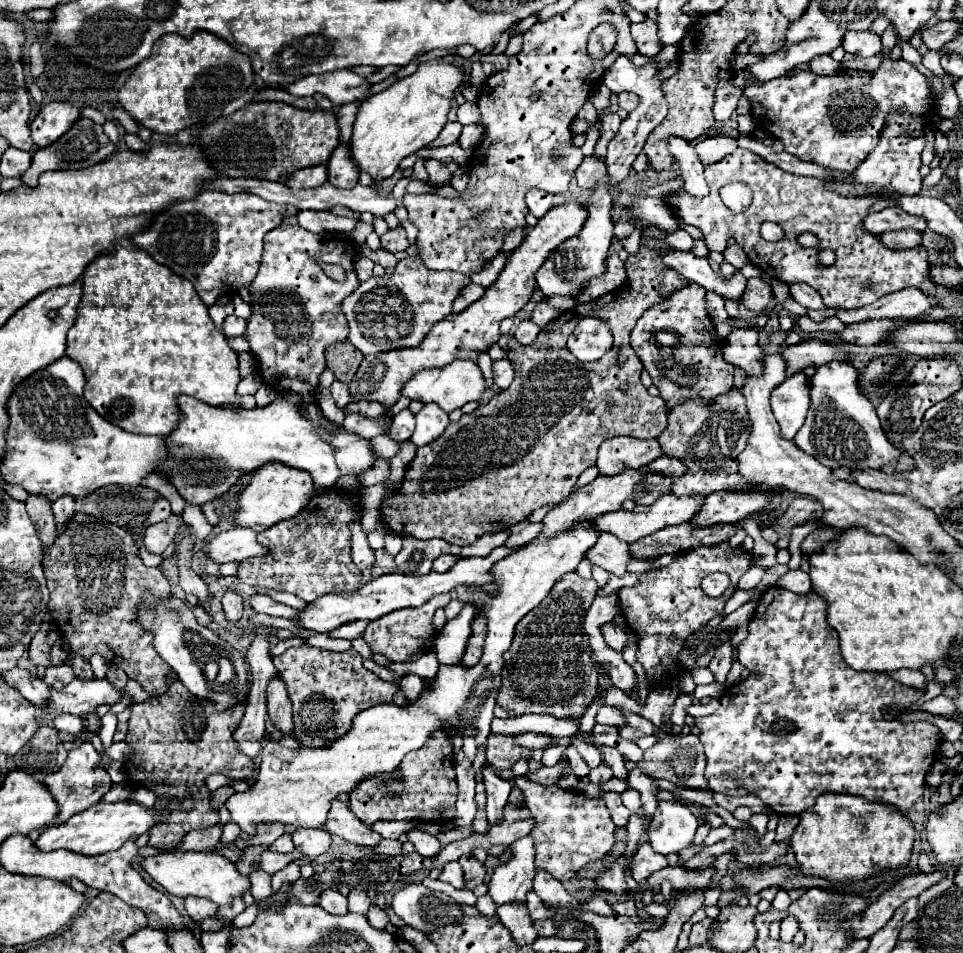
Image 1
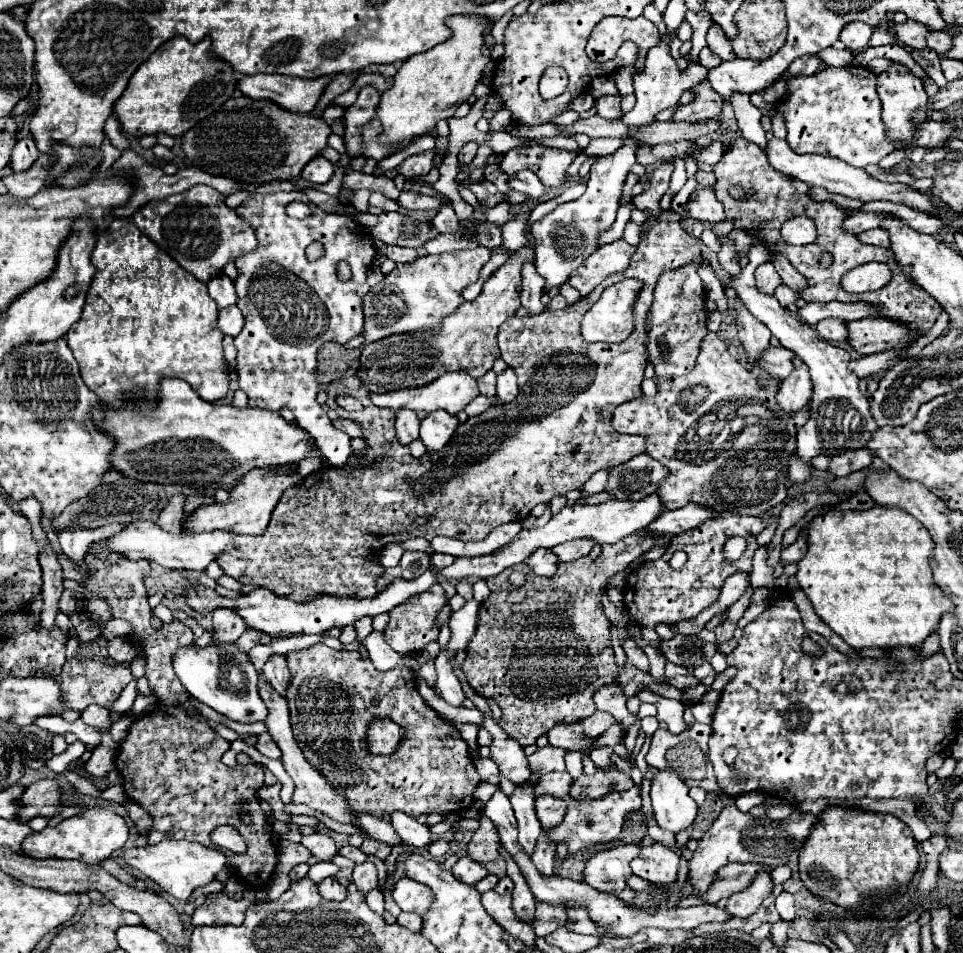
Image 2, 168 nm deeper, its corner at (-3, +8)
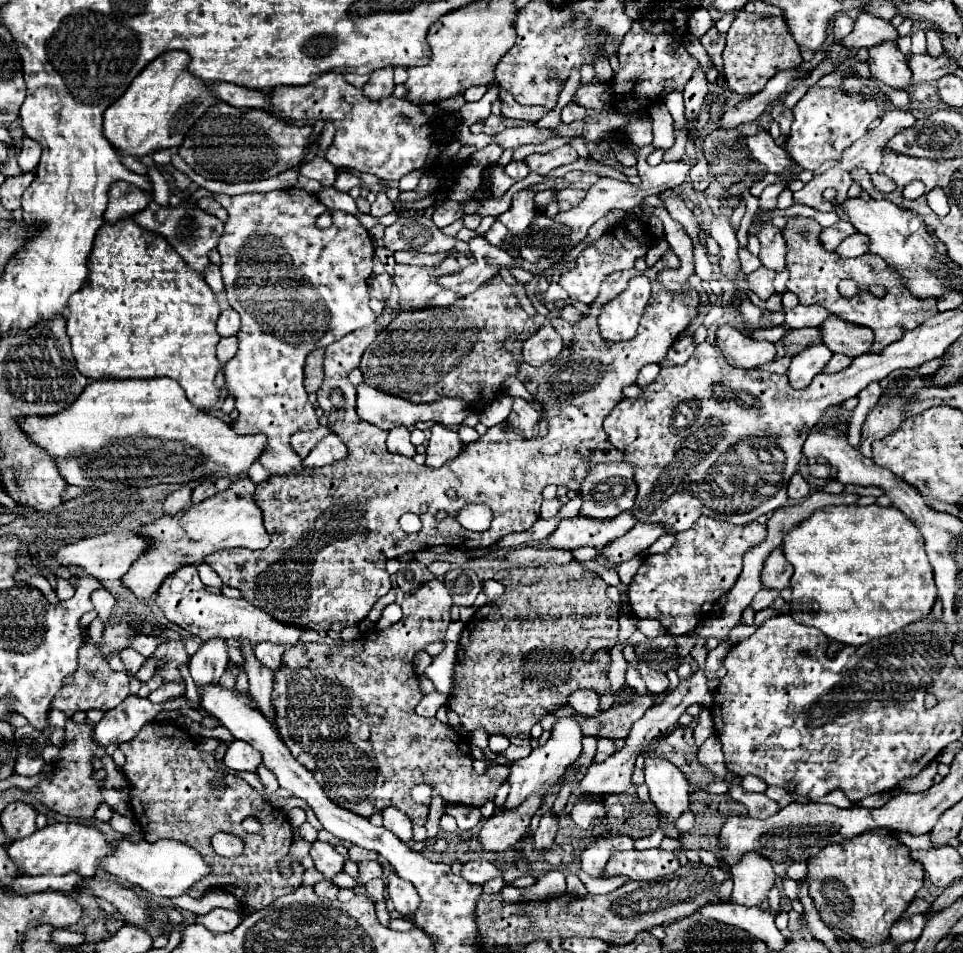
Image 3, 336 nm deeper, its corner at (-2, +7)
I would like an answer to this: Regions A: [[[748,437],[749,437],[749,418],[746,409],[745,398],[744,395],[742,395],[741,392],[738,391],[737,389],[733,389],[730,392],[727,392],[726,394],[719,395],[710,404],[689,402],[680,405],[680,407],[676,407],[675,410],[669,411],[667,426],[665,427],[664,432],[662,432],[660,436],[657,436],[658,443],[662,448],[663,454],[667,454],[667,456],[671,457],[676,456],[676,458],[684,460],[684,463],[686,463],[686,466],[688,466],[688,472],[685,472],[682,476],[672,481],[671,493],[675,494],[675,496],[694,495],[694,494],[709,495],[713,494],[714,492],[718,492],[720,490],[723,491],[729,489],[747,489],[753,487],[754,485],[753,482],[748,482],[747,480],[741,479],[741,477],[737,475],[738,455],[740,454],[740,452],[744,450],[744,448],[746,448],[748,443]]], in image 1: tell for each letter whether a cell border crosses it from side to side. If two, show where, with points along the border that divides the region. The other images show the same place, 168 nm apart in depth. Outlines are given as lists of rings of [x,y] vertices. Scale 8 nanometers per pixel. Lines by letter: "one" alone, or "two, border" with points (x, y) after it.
A: one

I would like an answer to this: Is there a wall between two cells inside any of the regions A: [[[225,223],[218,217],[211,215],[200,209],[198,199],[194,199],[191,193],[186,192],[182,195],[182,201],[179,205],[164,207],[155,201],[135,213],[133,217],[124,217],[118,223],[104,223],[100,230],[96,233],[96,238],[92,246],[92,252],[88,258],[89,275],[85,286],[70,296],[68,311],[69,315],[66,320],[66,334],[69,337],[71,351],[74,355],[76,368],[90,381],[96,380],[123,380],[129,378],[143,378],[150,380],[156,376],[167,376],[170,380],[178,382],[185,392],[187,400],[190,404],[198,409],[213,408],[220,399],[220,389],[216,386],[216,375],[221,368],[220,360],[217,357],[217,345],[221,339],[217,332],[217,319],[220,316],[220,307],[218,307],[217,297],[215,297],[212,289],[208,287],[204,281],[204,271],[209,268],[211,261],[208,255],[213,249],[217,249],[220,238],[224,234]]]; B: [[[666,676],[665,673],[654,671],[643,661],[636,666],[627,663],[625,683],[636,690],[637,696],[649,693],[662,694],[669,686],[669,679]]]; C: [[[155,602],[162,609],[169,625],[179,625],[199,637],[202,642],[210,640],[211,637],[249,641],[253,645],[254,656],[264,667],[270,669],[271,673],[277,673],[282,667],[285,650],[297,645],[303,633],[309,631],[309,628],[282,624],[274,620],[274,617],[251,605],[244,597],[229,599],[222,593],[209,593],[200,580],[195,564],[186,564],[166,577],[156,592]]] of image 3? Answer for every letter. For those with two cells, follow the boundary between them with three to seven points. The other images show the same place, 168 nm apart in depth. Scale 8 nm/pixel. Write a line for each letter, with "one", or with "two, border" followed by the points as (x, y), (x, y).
A: two, border (133, 217), (133, 220), (139, 226), (159, 234), (190, 268), (202, 274)
B: two, border (636, 665), (636, 669), (649, 692)
C: two, border (253, 645), (256, 642), (269, 641), (282, 644), (286, 648)

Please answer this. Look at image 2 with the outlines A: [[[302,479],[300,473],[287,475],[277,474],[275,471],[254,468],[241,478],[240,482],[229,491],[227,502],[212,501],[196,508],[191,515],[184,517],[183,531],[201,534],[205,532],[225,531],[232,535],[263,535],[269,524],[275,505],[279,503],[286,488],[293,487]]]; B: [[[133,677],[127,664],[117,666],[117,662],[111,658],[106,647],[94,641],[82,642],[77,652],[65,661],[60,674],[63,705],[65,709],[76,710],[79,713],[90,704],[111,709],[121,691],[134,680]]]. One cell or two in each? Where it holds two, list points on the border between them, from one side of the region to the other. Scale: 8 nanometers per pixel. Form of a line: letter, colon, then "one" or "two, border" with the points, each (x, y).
A: one
B: one

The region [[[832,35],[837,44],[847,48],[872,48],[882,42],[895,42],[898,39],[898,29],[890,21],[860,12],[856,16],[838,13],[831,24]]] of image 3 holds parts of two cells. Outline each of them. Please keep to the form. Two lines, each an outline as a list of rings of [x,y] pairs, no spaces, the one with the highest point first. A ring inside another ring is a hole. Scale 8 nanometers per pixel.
[[[867,11],[860,12],[854,17],[854,31],[843,41],[843,46],[853,49],[872,48],[882,42],[895,42],[898,33],[890,21],[875,17]]]
[[[838,13],[833,19],[831,28],[835,43],[843,44],[846,37],[854,31],[854,15]]]

